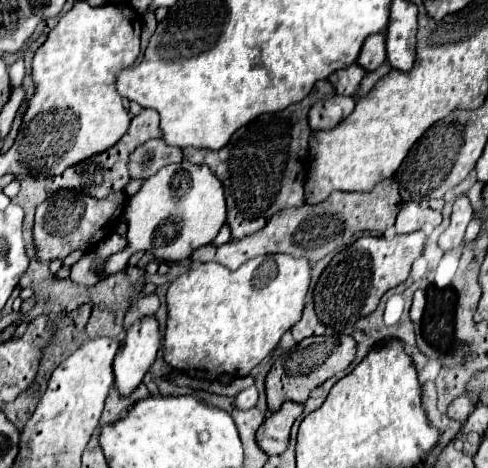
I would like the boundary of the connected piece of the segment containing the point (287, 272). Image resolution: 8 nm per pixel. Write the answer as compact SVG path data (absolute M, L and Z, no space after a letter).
M263 255L263 257L255 257L255 259L249 259L247 263L243 263L237 271L229 271L227 267L219 265L219 263L199 263L195 265L189 273L181 275L179 279L171 281L169 285L169 291L167 291L167 327L165 327L165 339L163 339L163 357L165 357L165 363L171 365L173 369L179 369L191 377L197 377L197 379L217 379L221 375L233 375L233 377L245 377L249 375L249 371L259 365L273 349L275 345L279 343L281 335L285 331L289 331L299 319L301 319L301 313L303 313L303 299L305 299L305 293L309 291L309 279L311 279L311 269L309 269L309 261L307 259L295 259L291 255Z

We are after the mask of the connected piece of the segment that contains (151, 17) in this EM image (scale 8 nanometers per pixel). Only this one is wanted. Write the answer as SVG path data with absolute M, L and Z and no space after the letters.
M149 9L143 15L143 22L143 30L141 33L141 52L138 55L135 63L139 63L141 59L143 59L143 53L145 52L145 49L147 47L147 43L149 42L151 35L153 35L155 29L157 28L158 21L155 18L155 10Z

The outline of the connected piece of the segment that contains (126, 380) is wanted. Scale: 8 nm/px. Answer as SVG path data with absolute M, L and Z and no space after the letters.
M149 317L149 321L137 321L137 325L125 331L125 339L121 341L121 349L113 361L115 385L121 395L129 395L137 389L153 365L159 347L161 331L155 317Z

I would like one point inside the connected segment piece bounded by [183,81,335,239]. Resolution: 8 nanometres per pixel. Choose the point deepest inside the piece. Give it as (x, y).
(263, 168)

